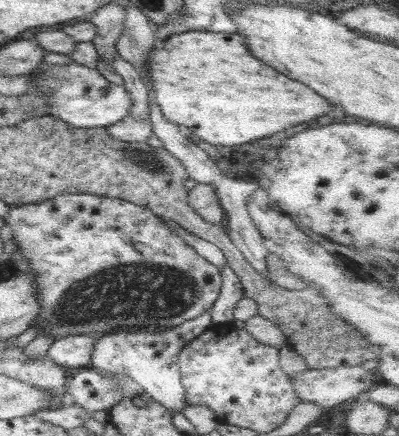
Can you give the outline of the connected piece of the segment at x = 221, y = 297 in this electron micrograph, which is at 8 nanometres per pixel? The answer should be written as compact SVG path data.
M227 265L220 272L221 289L213 307L211 307L211 322L213 324L233 322L235 307L245 296L243 285L233 269Z

